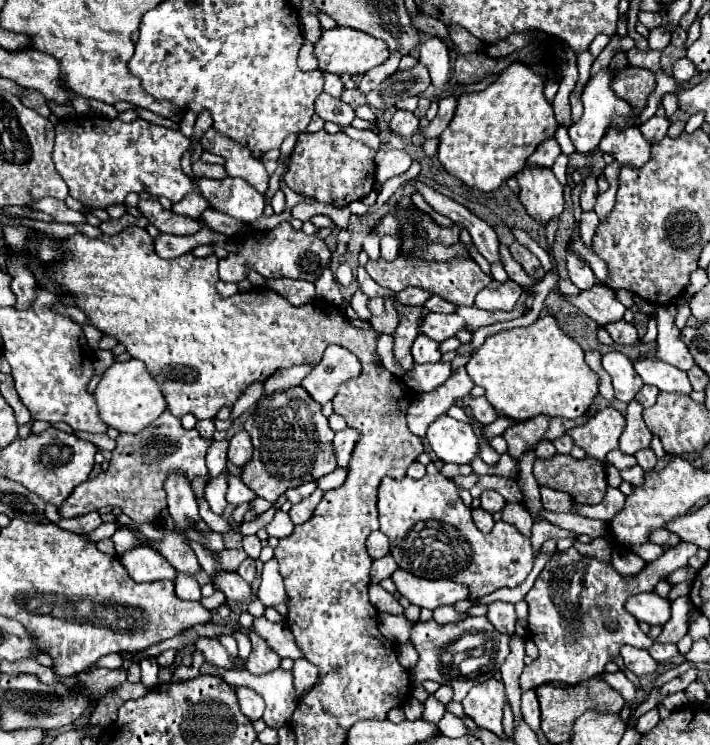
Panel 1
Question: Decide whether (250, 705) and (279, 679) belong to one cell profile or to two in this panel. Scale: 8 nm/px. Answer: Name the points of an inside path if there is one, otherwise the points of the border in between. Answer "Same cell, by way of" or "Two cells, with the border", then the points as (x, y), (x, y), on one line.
Two cells, with the border (235, 689), (239, 687), (250, 688), (250, 690), (253, 690), (254, 692), (257, 692), (260, 696), (262, 696), (265, 702), (263, 719)

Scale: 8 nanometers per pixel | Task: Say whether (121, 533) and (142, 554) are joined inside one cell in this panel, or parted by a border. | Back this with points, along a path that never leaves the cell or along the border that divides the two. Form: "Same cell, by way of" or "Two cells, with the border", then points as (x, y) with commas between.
Two cells, with the border (119, 555), (121, 553), (124, 553), (126, 550), (129, 550), (130, 548), (137, 546), (138, 544), (143, 544), (144, 542)

